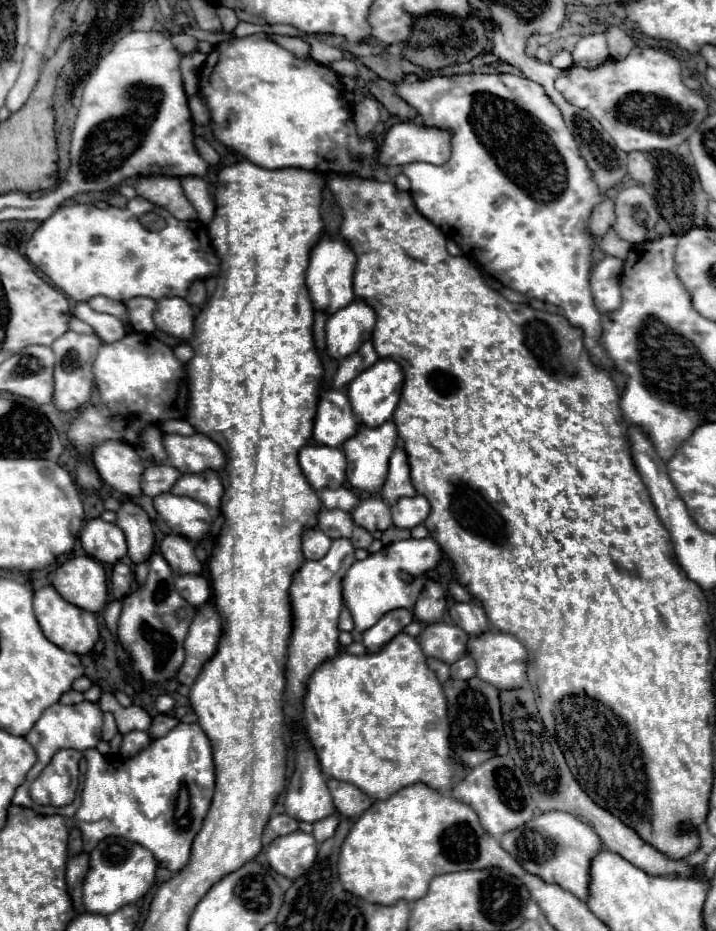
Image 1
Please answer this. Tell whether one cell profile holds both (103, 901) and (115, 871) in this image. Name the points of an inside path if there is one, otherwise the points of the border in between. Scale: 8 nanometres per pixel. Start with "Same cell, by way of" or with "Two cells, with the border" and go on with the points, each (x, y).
Same cell, by way of (113, 887)

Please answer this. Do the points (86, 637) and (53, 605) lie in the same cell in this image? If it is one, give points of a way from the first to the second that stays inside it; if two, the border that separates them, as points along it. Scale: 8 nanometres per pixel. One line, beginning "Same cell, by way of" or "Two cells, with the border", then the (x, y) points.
Same cell, by way of (72, 615)

